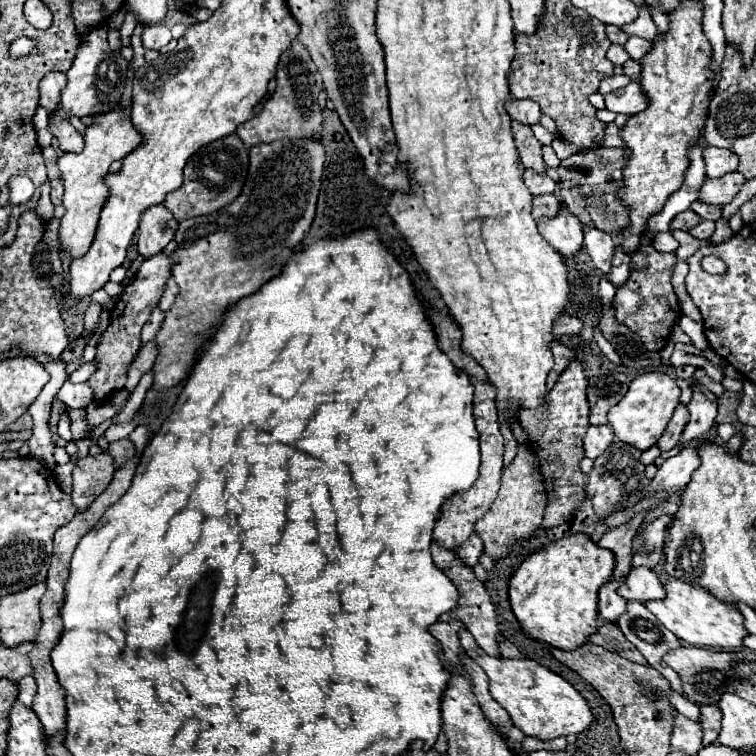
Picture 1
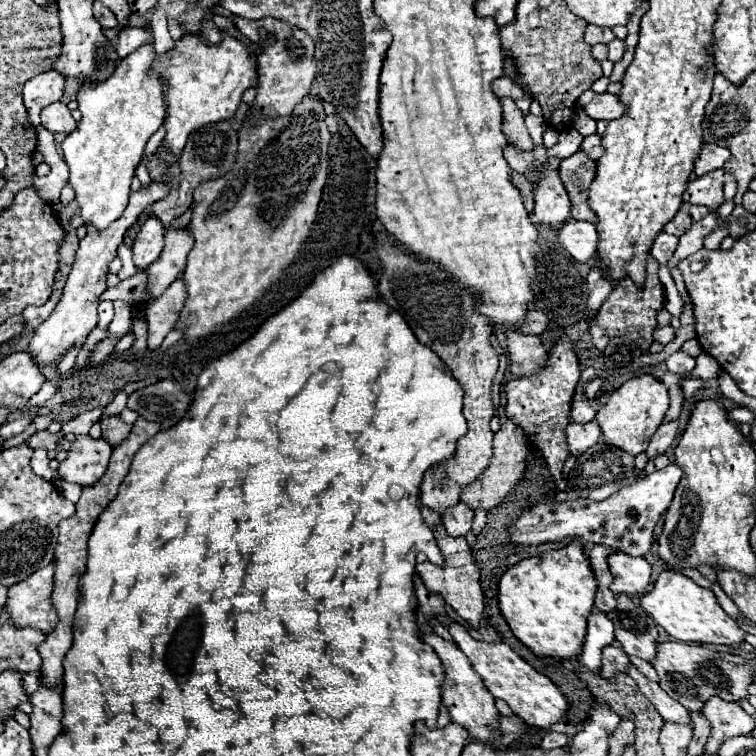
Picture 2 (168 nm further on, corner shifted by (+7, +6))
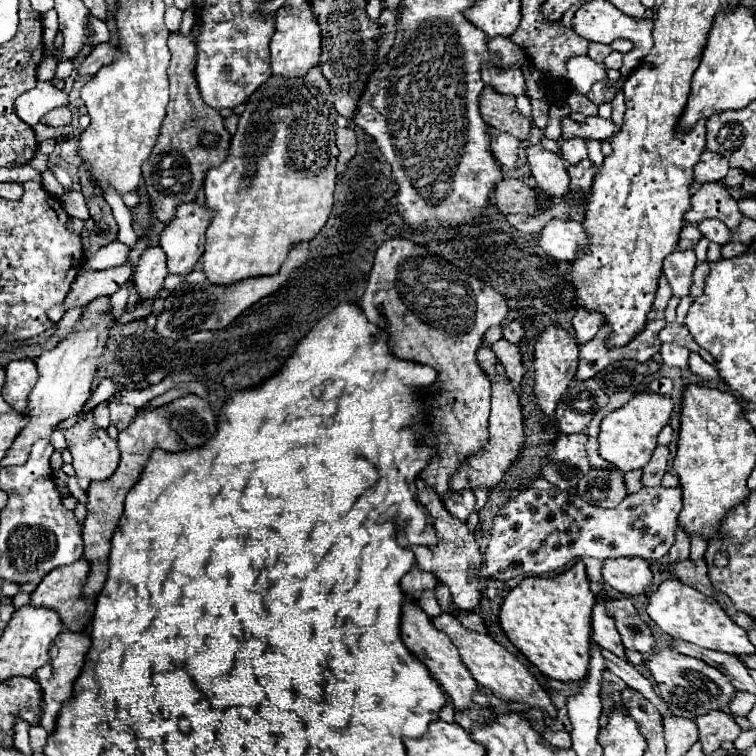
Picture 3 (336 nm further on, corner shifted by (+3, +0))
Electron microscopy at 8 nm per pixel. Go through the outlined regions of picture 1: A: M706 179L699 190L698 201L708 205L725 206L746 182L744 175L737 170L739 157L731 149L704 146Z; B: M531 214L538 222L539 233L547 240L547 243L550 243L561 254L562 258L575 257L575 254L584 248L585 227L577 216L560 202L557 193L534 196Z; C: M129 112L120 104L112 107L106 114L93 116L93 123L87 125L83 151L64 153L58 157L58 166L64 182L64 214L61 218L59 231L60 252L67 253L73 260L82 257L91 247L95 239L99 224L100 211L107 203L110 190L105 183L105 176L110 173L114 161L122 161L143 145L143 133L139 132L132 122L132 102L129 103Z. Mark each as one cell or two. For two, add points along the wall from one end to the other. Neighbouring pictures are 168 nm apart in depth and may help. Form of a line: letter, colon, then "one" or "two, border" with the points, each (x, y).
A: two, border (735, 170), (715, 178), (706, 178)
B: two, border (561, 203), (552, 216), (544, 215), (537, 221)
C: one

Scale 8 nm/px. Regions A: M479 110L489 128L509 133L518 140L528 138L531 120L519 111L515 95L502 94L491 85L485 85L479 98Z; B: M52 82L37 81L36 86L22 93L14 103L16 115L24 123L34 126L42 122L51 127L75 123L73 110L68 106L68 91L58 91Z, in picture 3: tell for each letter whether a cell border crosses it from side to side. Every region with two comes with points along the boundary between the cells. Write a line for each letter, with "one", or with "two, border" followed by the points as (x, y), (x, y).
A: one
B: two, border (67, 106), (64, 104), (50, 110), (41, 121)

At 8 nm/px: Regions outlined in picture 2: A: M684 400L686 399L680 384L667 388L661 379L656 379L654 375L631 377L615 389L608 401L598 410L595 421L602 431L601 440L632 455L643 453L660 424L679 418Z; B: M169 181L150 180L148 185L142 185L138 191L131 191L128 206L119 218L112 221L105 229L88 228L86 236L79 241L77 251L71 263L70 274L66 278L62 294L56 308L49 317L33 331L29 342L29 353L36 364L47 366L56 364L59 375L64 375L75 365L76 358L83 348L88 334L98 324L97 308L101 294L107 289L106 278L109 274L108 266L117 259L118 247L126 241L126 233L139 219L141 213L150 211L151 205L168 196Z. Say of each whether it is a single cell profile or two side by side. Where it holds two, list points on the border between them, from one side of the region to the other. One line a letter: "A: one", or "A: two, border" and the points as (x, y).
A: two, border (667, 388), (669, 402), (663, 418), (664, 421)
B: two, border (82, 344), (74, 345), (56, 365)

